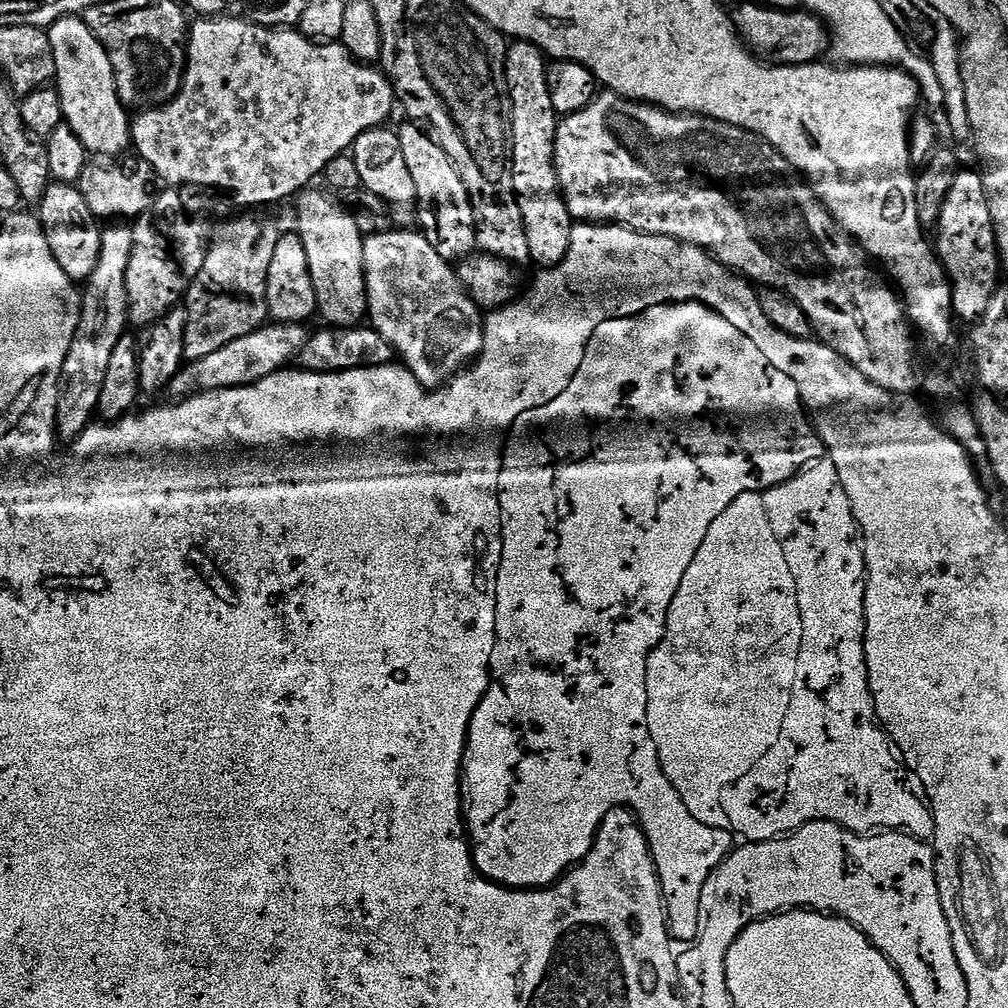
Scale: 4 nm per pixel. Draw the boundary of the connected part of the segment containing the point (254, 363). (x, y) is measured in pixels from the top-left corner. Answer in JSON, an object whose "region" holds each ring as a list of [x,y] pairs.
{"region":[[[269,323],[256,332],[246,334],[246,338],[234,338],[230,346],[222,346],[222,350],[214,350],[207,358],[185,363],[179,374],[168,383],[167,395],[173,401],[187,400],[199,392],[213,392],[227,388],[244,388],[248,384],[256,384],[262,378],[275,376],[287,369],[288,364],[299,357],[306,346],[310,332],[304,324]]]}

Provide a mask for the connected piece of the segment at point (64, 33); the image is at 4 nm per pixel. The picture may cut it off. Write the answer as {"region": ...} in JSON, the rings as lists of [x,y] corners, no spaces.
{"region":[[[79,15],[64,16],[47,29],[54,46],[54,87],[64,111],[64,123],[78,134],[82,146],[96,158],[120,158],[132,142],[130,112],[118,98],[110,58],[90,26]]]}

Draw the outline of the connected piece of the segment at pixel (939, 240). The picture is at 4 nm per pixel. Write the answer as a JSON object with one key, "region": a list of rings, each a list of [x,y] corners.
{"region":[[[962,170],[946,206],[942,206],[940,222],[934,229],[936,255],[952,282],[952,310],[957,321],[965,320],[968,326],[980,320],[998,294],[1000,284],[1000,250],[996,247],[996,231],[990,218],[990,206],[984,189],[984,177],[976,170]]]}

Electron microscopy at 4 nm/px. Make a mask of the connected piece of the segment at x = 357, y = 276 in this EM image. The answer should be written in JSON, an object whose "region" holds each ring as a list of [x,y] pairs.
{"region":[[[312,191],[299,193],[294,205],[296,204],[295,231],[302,238],[302,246],[306,246],[306,262],[310,262],[316,311],[319,319],[324,319],[325,325],[355,328],[363,325],[368,315],[368,291],[364,277],[366,238],[359,232],[353,213],[339,199],[333,198],[327,191]]]}

